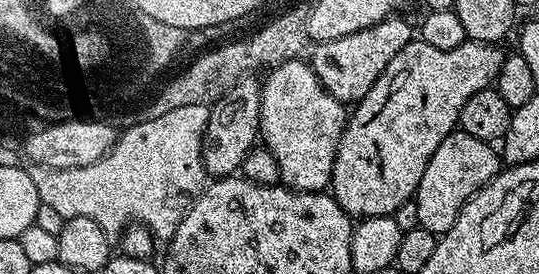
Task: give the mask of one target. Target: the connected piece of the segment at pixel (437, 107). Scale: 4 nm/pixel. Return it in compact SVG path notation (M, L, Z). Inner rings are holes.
M416 38L409 45L405 45L405 49L401 49L401 53L397 53L397 57L393 57L393 61L389 61L385 73L381 73L381 77L377 77L373 89L369 89L369 93L365 93L365 97L354 104L353 110L350 112L347 128L343 130L343 136L337 145L337 157L333 161L333 173L329 184L330 194L334 195L337 205L341 205L341 209L345 209L347 215L360 220L368 219L369 217L381 217L382 215L394 216L397 205L412 202L415 198L415 190L421 185L421 177L425 177L429 157L433 157L433 153L437 153L437 145L441 145L441 141L445 141L445 137L456 130L459 114L465 105L465 101L469 101L469 97L473 97L473 93L481 93L481 89L492 86L499 76L499 70L505 58L503 49L502 46L493 43L473 43L468 41L457 45L457 49L446 51L445 49L437 49L434 45L429 45L420 38Z

